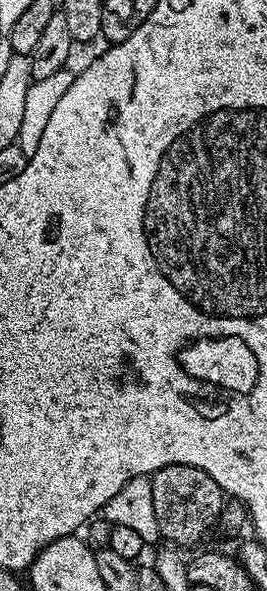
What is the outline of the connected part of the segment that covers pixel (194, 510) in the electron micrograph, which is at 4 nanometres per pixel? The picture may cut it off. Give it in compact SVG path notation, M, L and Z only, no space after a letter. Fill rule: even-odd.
M167 465L151 474L150 480L154 487L154 519L158 519L158 531L165 542L196 545L211 531L212 524L214 527L219 522L226 506L226 494L222 487L218 487L218 483L214 483L214 479L210 479L210 475L206 475L206 471L189 465Z

